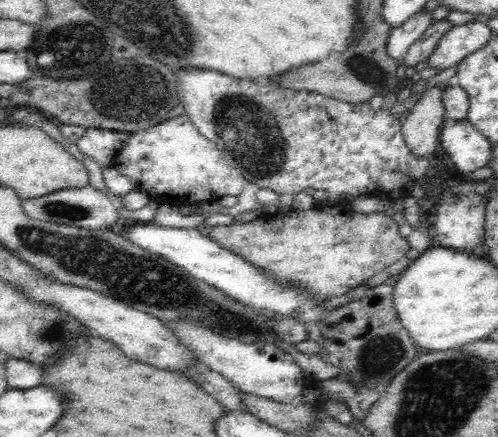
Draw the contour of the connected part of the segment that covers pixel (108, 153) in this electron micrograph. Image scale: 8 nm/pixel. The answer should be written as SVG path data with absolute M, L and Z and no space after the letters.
M90 128L81 138L76 140L75 145L79 151L89 159L96 162L102 169L113 167L116 153L128 140L129 133L111 131L108 129Z

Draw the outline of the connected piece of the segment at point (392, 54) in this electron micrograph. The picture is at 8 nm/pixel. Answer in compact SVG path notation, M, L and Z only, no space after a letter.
M417 13L399 28L391 29L385 44L385 53L392 60L401 59L406 49L422 34L431 23L431 14Z

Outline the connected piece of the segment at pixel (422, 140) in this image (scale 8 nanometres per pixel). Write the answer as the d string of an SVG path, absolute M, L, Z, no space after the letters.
M447 85L424 92L402 125L405 144L418 158L427 158L433 154L439 141L441 126L447 120L441 103L441 90L444 87Z

